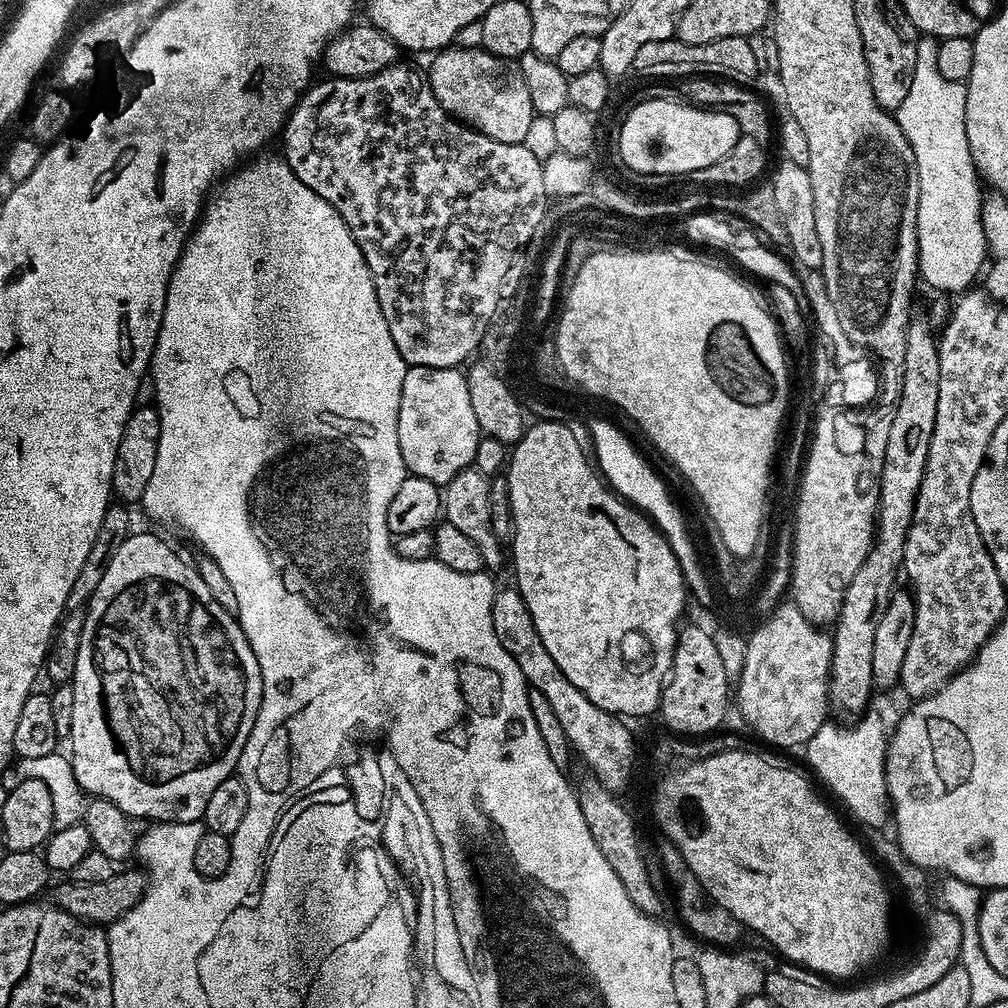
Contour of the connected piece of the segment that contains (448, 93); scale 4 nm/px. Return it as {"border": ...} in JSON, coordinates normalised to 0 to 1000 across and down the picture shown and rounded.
{"border":[[[445,46],[434,51],[428,60],[429,68],[423,71],[425,84],[445,115],[455,117],[464,126],[494,141],[520,141],[530,112],[526,89],[522,89],[515,66],[507,59],[491,56],[478,47]]]}

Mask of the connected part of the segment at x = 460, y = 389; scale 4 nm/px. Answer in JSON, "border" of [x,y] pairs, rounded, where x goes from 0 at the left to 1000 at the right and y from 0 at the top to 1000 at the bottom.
{"border":[[[406,364],[399,379],[399,395],[395,403],[395,442],[399,446],[399,458],[408,471],[423,474],[435,481],[441,481],[458,466],[469,463],[471,448],[478,430],[474,415],[470,415],[470,403],[466,400],[464,375],[455,364],[424,365]]]}

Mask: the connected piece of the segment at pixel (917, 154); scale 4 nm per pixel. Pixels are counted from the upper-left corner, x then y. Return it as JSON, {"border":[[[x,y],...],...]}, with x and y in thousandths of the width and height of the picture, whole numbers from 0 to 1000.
{"border":[[[914,35],[909,41],[909,49],[911,50],[911,58],[907,65],[907,81],[903,81],[903,90],[899,92],[899,98],[895,100],[895,105],[887,112],[889,120],[895,125],[895,133],[899,133],[899,137],[903,141],[903,145],[907,149],[907,157],[909,158],[909,168],[911,169],[911,208],[909,209],[909,235],[911,236],[911,260],[913,268],[912,277],[917,278],[923,285],[929,289],[929,292],[937,292],[933,290],[948,290],[947,292],[955,292],[965,285],[964,282],[973,277],[974,271],[978,266],[978,259],[981,257],[980,241],[978,240],[978,232],[974,228],[974,180],[968,173],[966,165],[966,157],[962,153],[962,141],[958,141],[958,93],[959,86],[951,79],[939,79],[935,77],[934,71],[931,69],[931,43],[926,37]]]}

